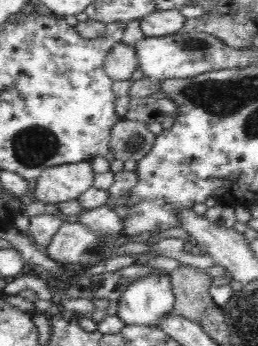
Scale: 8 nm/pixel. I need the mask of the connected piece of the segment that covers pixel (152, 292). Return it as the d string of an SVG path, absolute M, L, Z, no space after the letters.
M153 274L123 292L116 316L126 326L159 327L161 320L173 311L174 305L171 275Z

